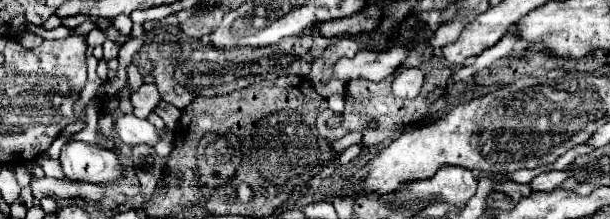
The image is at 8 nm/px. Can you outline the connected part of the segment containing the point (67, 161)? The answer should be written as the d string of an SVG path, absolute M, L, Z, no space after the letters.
M70 141L62 147L60 165L64 177L72 181L116 183L124 179L124 167L114 151L82 141Z

